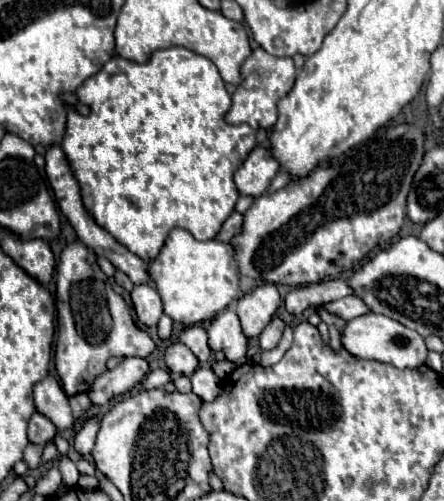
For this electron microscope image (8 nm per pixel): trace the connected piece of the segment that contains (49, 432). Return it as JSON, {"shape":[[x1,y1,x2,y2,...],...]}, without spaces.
{"shape":[[35,411,35,413,31,415,29,431,27,431,29,441,39,443,39,445,45,445,47,441,51,441,51,439,55,437,55,433,57,433,57,429,55,429,55,425,51,423,51,419,47,419,45,415,41,415,39,411]]}

